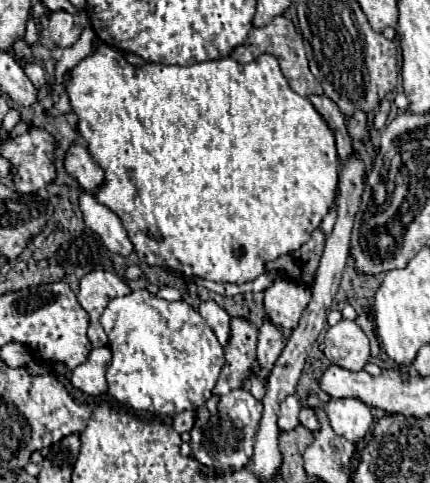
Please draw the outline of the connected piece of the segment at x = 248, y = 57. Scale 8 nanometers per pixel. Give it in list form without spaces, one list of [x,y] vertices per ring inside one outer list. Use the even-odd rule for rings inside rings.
[[[277,16],[271,24],[263,26],[263,28],[253,28],[249,32],[249,38],[245,44],[237,46],[233,52],[231,52],[231,58],[237,60],[239,64],[247,64],[251,62],[253,58],[257,58],[259,54],[273,54],[277,60],[279,60],[279,66],[281,66],[281,72],[283,76],[287,78],[289,86],[301,94],[301,96],[311,96],[311,94],[323,94],[319,82],[313,78],[313,74],[309,72],[309,66],[307,66],[307,58],[305,58],[305,48],[303,48],[303,38],[301,34],[295,30],[293,22],[285,16]]]

